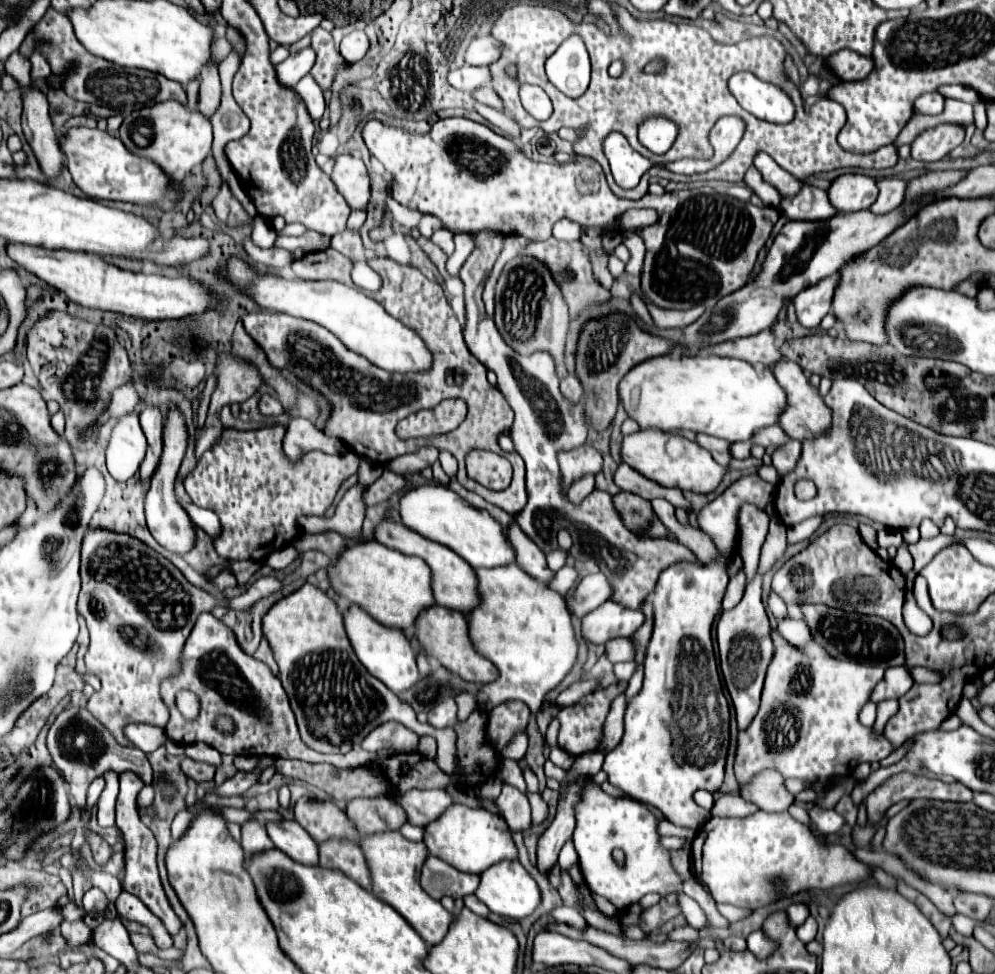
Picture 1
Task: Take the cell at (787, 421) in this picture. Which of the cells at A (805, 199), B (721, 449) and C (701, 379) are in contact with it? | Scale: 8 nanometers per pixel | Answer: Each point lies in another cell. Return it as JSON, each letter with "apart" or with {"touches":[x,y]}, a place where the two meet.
{"A":"apart","B":"apart","C":{"touches":[782,391]}}

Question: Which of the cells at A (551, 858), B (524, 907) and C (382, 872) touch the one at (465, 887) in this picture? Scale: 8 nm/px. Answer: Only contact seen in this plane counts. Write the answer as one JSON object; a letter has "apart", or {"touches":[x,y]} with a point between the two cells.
{"A":"apart","B":{"touches":[477,885]},"C":{"touches":[420,884]}}

